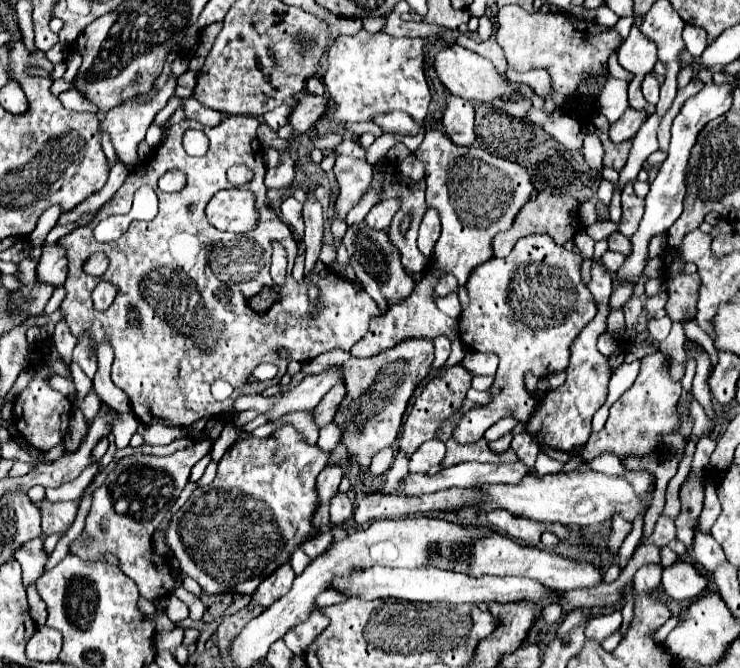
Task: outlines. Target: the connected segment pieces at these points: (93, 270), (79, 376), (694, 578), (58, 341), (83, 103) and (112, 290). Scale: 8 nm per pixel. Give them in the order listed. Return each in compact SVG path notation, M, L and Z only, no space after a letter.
M102 252L92 254L84 264L84 271L92 276L102 276L108 267L108 258Z
M72 361L70 363L70 369L76 389L76 397L77 400L81 402L93 388L93 382L84 374L76 362Z
M680 561L662 575L662 589L674 601L692 601L708 589L708 577L704 577L694 565Z
M60 321L60 323L56 325L54 345L56 345L60 357L62 357L66 363L70 363L70 361L72 361L72 351L74 351L74 347L76 347L76 337L70 333L66 321Z
M71 89L59 94L60 99L64 107L74 110L76 112L92 112L97 113L98 108L96 105L89 102L78 90Z
M107 282L107 288L95 288L92 293L94 308L97 311L107 309L113 303L117 293L117 287L109 282Z

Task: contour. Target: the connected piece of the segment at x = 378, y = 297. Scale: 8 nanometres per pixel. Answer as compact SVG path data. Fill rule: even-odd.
M358 223L354 227L348 227L344 235L344 245L350 255L350 265L354 265L356 277L364 291L376 301L378 309L386 313L390 305L402 303L414 289L414 281L406 275L400 255L394 253L394 247L386 241L386 233L374 233L374 229L366 229L366 223Z

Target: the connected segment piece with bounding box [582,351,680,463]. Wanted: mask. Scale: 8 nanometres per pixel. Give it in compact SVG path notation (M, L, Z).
M660 351L644 355L634 385L616 403L610 405L610 417L606 421L606 427L600 433L592 433L588 443L584 445L582 449L584 461L588 463L604 451L614 453L618 459L646 457L660 453L658 445L662 443L664 435L678 431L680 425L680 417L676 411L678 399L680 399L680 387L668 375L668 359Z

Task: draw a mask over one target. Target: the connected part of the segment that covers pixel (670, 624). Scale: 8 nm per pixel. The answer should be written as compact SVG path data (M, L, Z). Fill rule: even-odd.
M672 616L668 621L666 621L662 627L653 633L652 638L654 639L654 642L660 646L664 645L660 643L664 643L668 634L676 627L678 622L679 618L677 616Z

